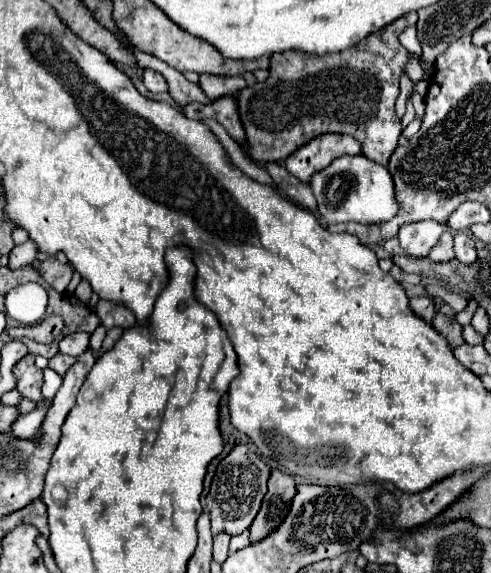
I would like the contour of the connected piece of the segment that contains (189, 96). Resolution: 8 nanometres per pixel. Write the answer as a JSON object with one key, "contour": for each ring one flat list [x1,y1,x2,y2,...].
{"contour":[[134,50,134,56,138,60,138,64,142,68,152,68,156,72,160,72,168,86,170,86,170,96,180,104,180,106,186,106,190,102,200,102,200,104,210,104,212,100,200,90,198,84,192,84,188,82,180,72,176,72,174,68,170,68,168,64,164,64,162,60,156,60,154,56,148,56,148,54,142,54,140,50]]}

